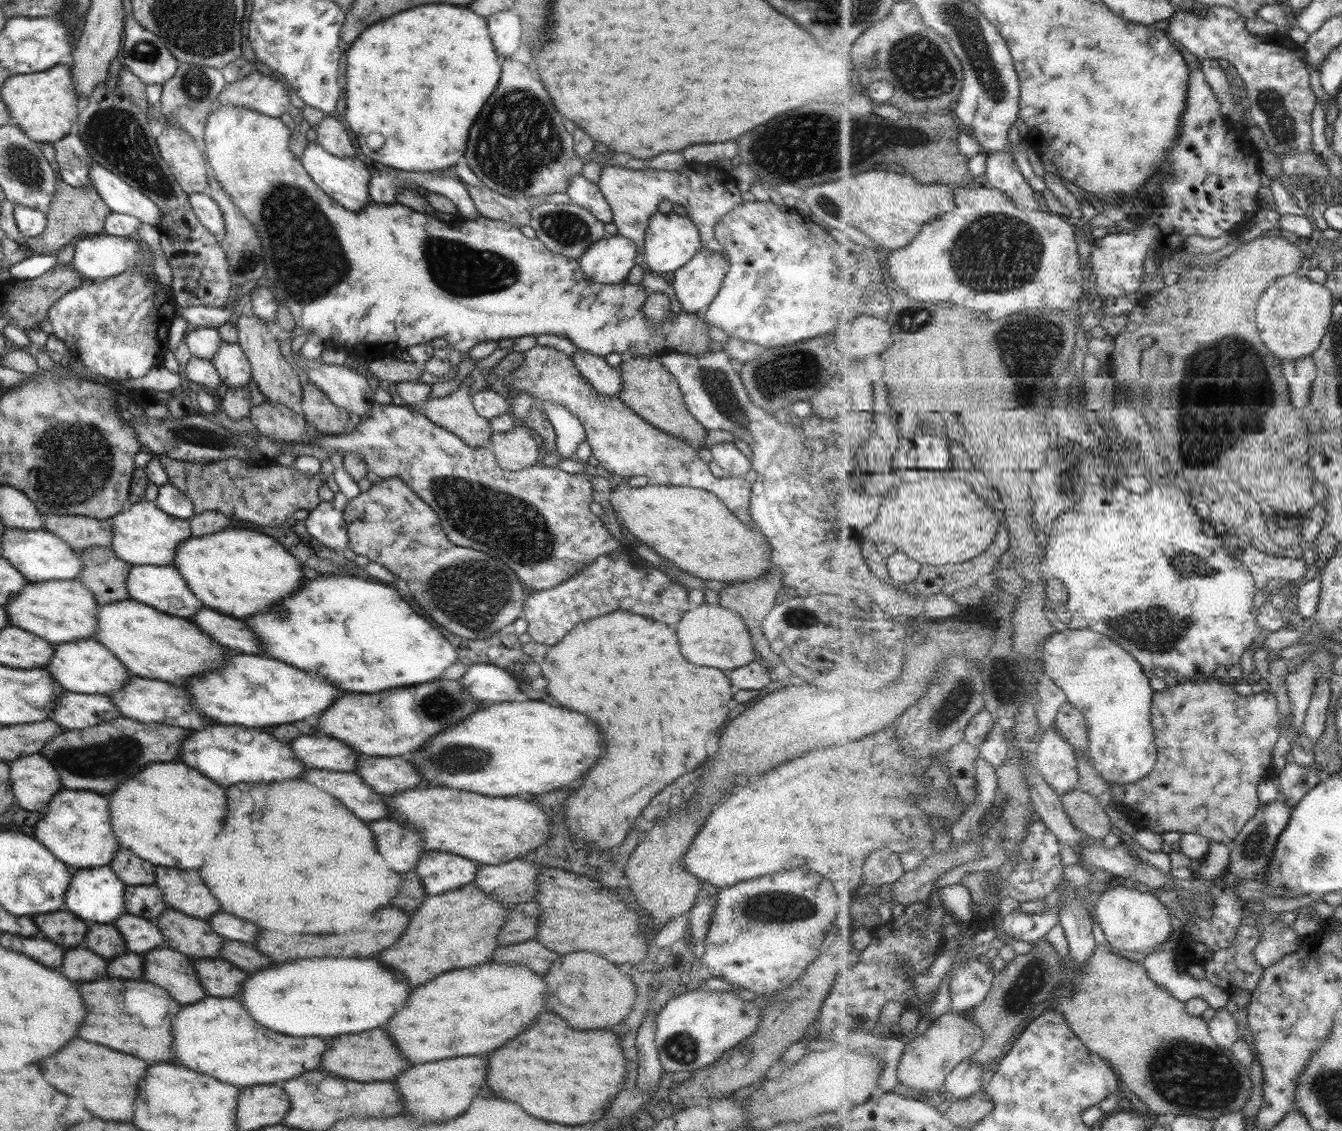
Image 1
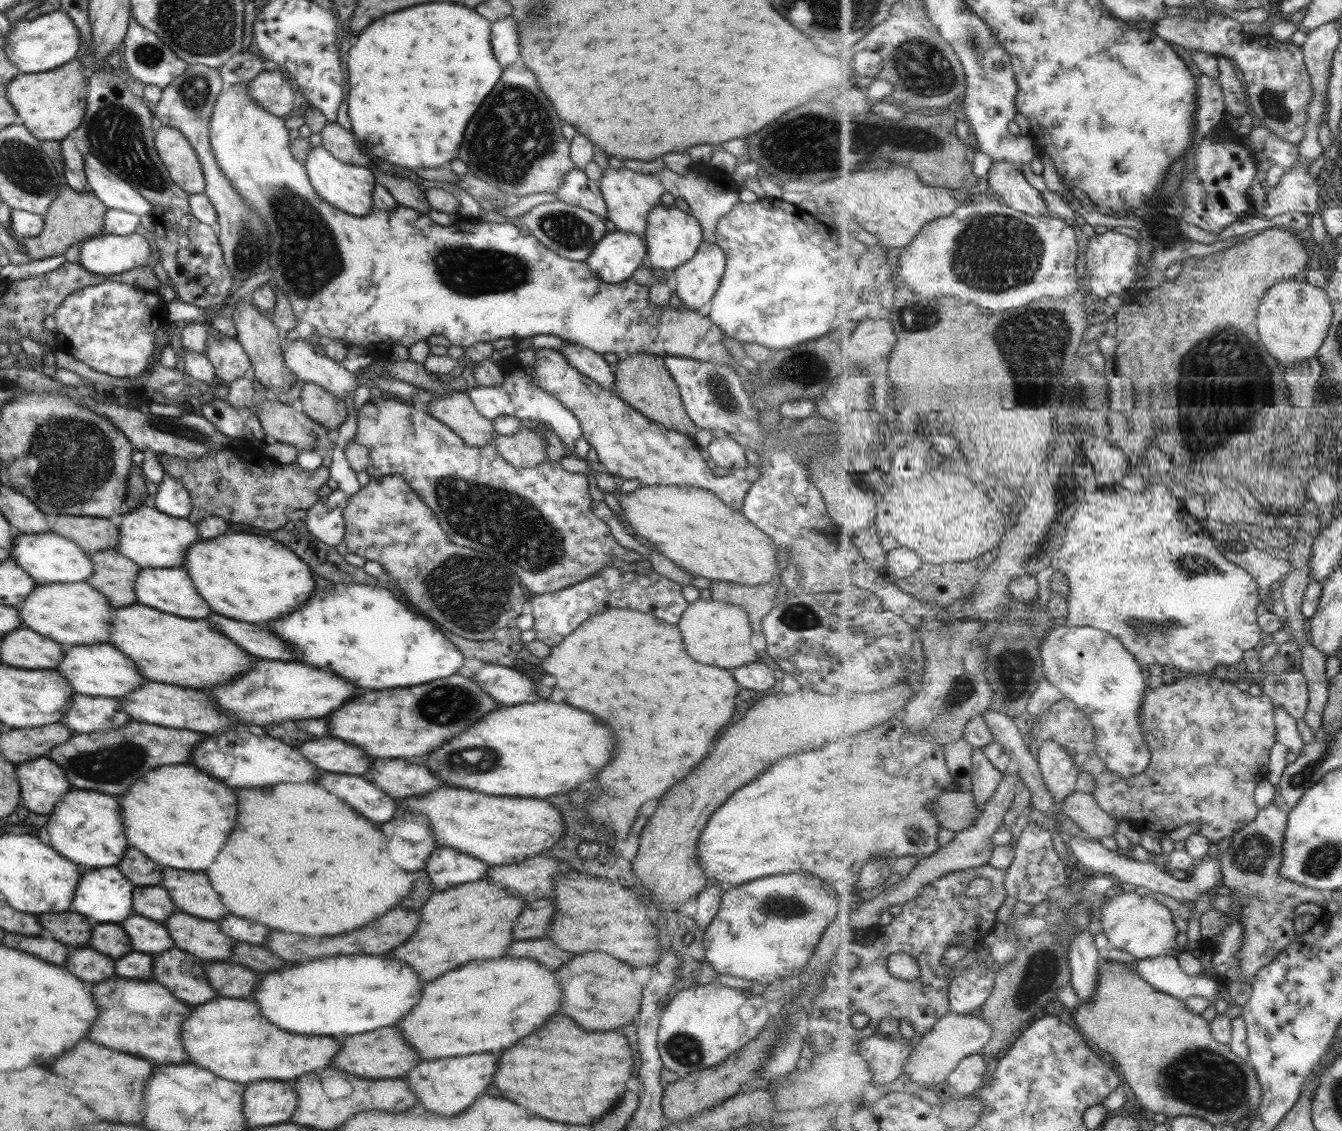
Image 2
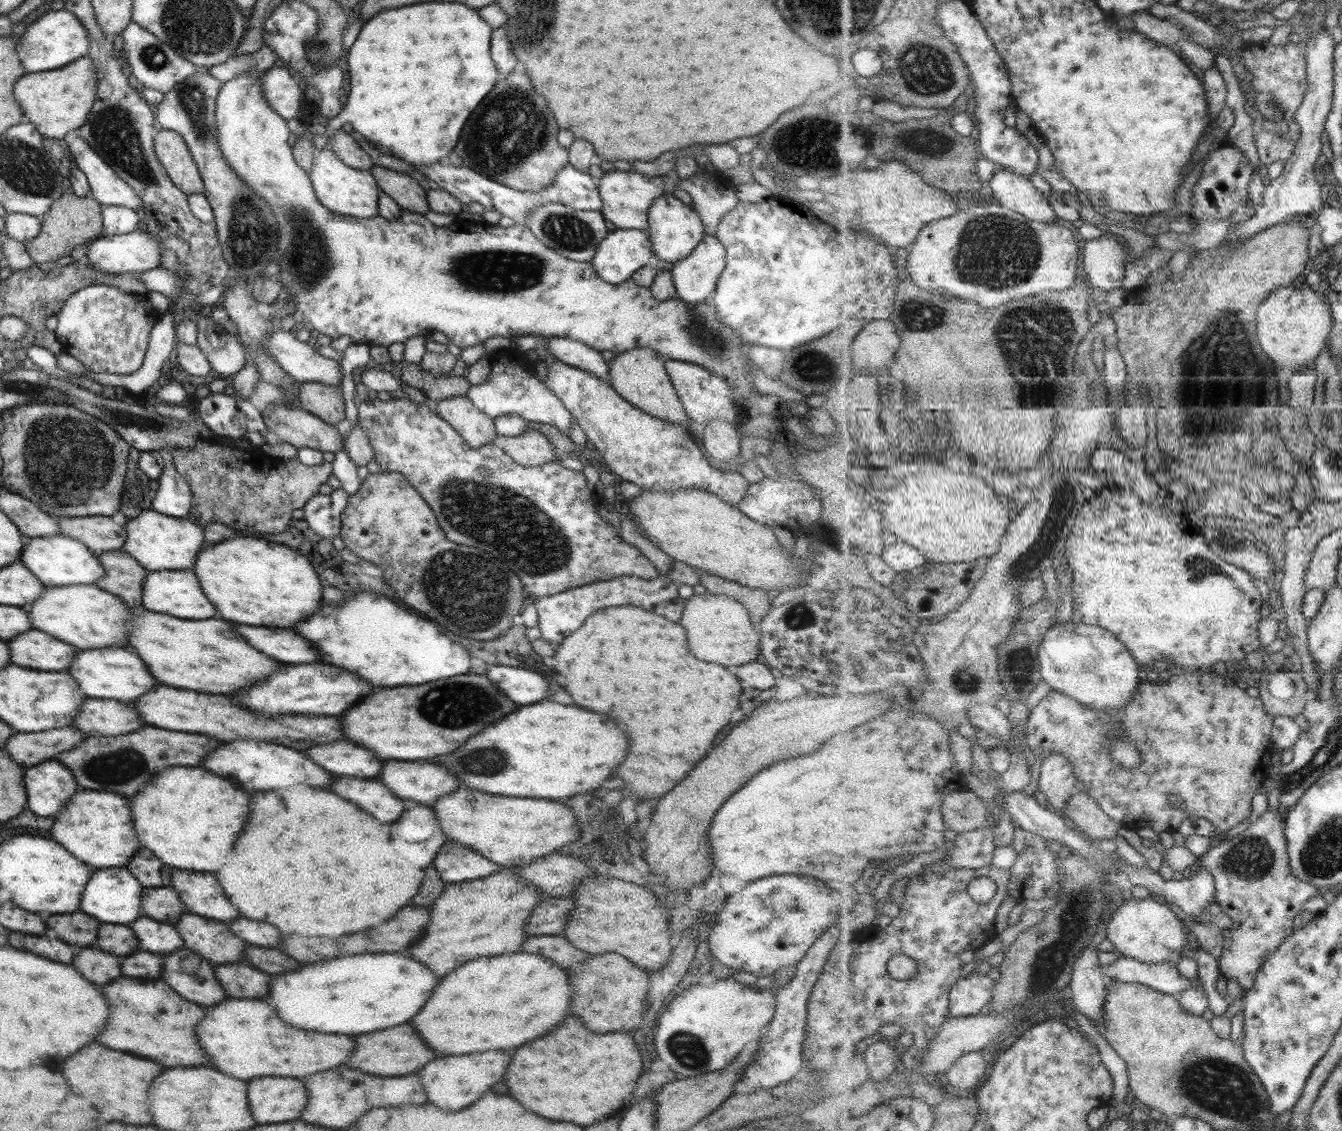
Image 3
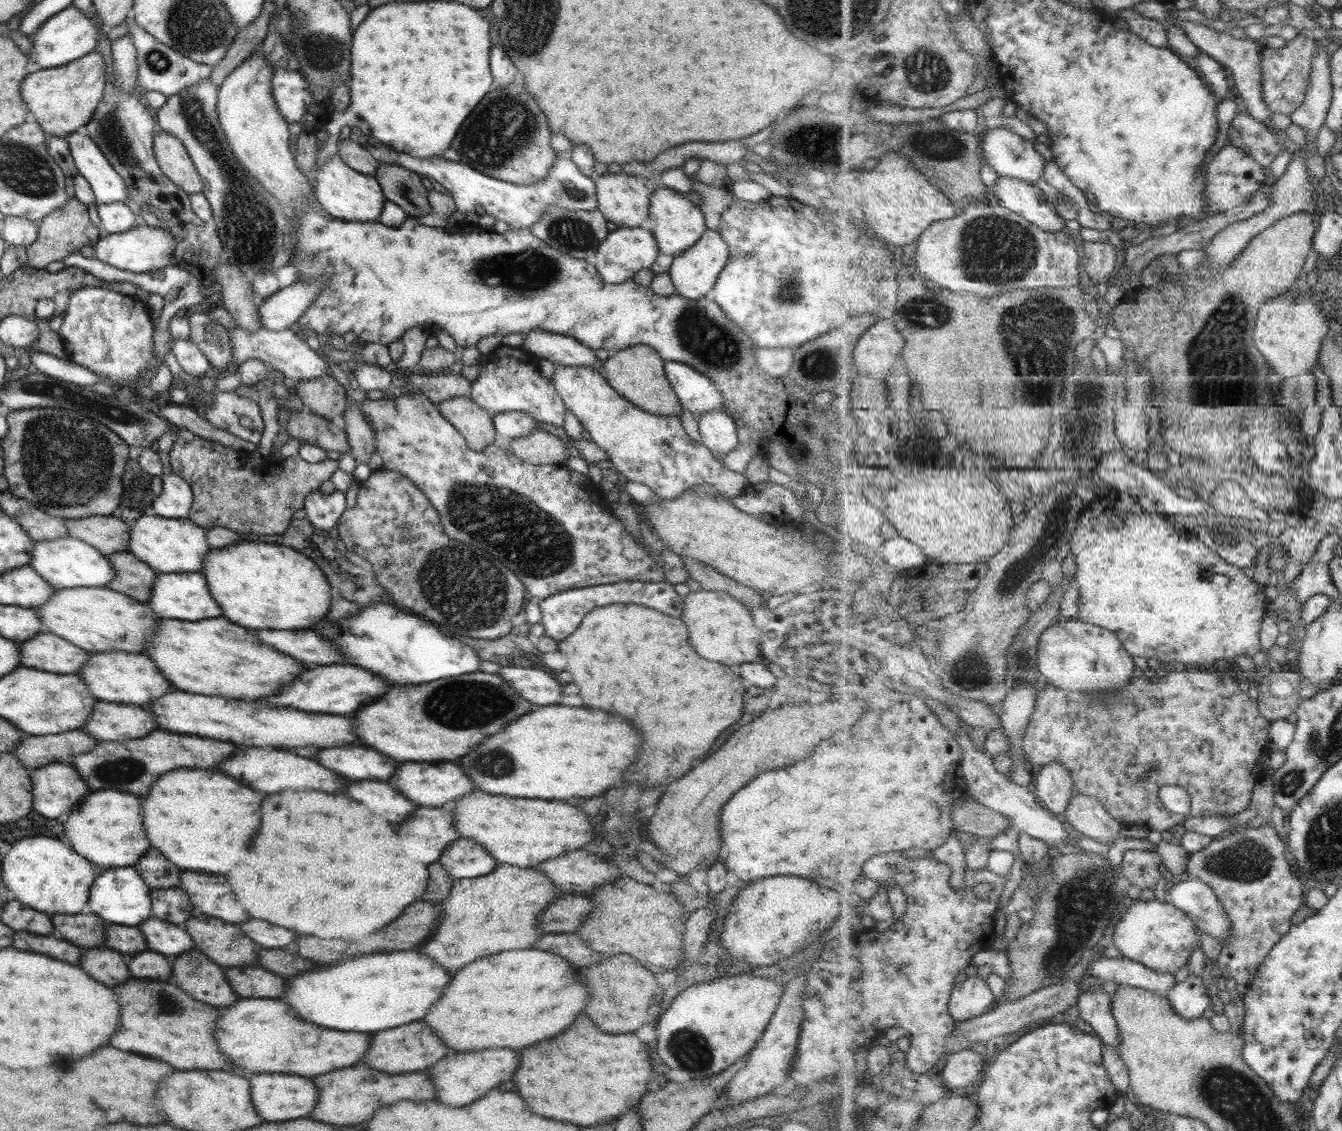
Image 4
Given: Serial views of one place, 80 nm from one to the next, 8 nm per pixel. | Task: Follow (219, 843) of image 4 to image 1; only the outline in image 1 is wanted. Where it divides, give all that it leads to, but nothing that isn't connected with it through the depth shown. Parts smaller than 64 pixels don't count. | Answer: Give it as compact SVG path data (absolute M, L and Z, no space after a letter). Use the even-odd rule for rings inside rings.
M177 760L167 764L149 764L145 770L132 776L129 782L119 784L119 790L109 796L109 810L111 828L119 846L131 850L150 865L181 870L195 870L203 864L203 858L209 856L211 842L215 840L227 816L223 790L215 786L213 781L209 782L198 770Z

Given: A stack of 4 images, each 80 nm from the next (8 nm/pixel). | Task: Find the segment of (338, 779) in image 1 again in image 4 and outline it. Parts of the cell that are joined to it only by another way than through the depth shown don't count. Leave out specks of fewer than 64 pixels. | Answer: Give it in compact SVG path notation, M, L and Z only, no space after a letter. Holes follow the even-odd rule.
M353 782L345 786L345 792L355 802L367 806L373 814L383 816L387 822L405 822L415 804L411 804L407 798L403 798L397 790L389 788L383 782Z

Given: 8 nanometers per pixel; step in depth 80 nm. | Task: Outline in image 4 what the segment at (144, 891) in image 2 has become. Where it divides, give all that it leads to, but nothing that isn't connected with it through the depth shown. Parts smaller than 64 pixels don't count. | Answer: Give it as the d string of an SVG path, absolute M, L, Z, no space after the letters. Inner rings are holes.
M179 886L173 888L150 888L150 916L174 925L183 926L195 912L188 896Z

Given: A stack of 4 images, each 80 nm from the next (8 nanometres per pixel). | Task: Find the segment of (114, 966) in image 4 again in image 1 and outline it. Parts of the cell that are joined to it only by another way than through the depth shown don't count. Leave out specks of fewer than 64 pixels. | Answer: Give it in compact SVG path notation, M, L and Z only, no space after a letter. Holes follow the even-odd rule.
M81 946L81 948L71 947L61 964L61 974L69 980L83 980L89 982L104 977L109 961L97 956L94 952Z

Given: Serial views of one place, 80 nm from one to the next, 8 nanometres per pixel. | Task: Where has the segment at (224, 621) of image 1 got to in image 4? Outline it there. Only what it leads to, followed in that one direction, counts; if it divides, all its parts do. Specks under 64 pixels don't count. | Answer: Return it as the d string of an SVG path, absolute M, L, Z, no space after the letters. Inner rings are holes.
M253 630L253 634L273 650L287 654L291 658L297 658L305 664L339 664L343 656L331 646L329 640L321 638L319 634L311 630L301 632L289 632L289 630Z

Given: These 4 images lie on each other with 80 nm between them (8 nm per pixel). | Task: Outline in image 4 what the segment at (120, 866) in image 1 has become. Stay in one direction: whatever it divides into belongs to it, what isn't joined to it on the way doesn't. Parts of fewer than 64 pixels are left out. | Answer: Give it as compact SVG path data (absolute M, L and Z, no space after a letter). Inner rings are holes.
M149 848L133 867L150 888L173 888L180 884L180 870L153 848Z

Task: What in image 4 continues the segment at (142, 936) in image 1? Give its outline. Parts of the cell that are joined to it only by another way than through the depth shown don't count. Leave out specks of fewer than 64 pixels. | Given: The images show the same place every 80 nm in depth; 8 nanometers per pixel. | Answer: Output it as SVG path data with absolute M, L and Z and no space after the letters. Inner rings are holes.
M150 917L137 928L143 933L147 950L164 957L172 959L192 949L192 938L182 926Z

